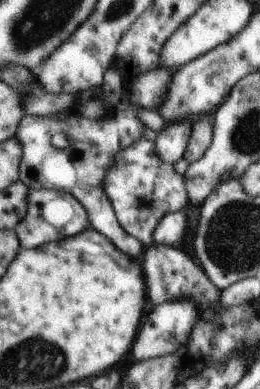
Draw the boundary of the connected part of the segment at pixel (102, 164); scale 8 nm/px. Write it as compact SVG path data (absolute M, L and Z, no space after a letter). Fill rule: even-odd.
M137 108L119 110L115 116L103 117L103 120L87 120L79 113L60 112L51 116L23 115L16 132L17 140L22 145L23 160L20 180L29 189L55 189L72 193L87 211L90 227L107 236L115 248L119 248L127 256L135 256L135 260L143 255L143 244L131 236L117 220L115 211L105 194L105 174L115 164L115 158L121 150L143 137L145 125L139 120ZM63 132L71 138L71 146L55 148L51 144L53 134Z

